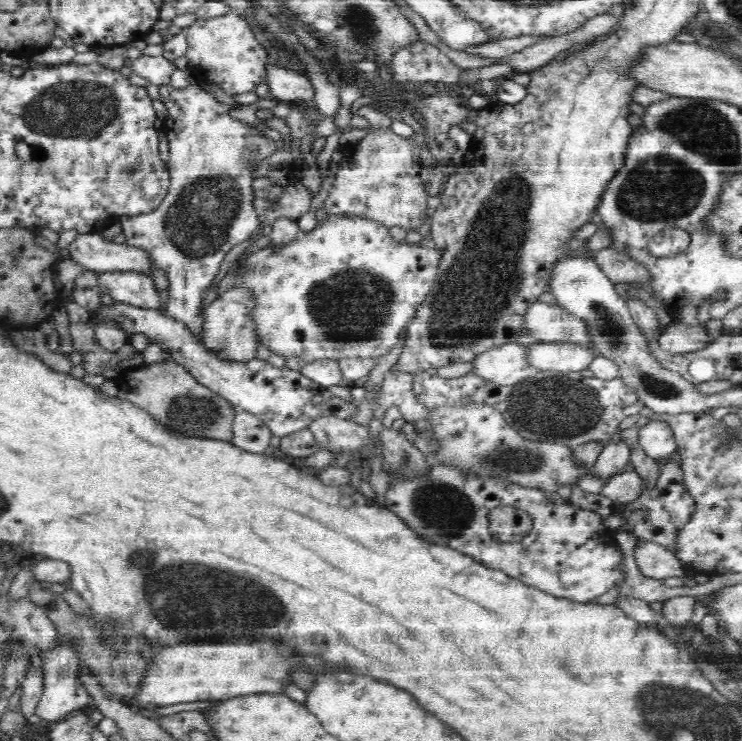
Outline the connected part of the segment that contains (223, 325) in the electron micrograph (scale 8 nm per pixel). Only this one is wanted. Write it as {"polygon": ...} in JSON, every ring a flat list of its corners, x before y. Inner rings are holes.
{"polygon":[[235,285,224,290,206,307,206,332,200,342,212,350,218,358,228,357,229,360,243,361,256,356,256,348,261,338,257,318,254,317,259,302,254,289,244,285],[220,351,220,354,217,352]]}

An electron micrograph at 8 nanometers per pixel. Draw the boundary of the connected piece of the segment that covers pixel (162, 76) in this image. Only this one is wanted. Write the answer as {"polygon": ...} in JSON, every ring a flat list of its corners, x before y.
{"polygon":[[141,55,137,60,132,61,132,71,142,76,148,85,157,87,169,86,170,78,176,67,173,62,163,56,152,57]]}

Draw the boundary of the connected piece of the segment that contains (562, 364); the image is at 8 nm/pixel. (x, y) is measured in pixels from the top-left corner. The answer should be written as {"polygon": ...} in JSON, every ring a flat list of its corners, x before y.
{"polygon":[[565,340,544,341,532,345,530,361,538,370,554,369,563,373,576,373,590,369,597,352,586,343]]}

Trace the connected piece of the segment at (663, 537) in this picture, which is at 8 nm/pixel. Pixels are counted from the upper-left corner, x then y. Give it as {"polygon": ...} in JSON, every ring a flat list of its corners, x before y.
{"polygon":[[673,458,662,462,662,476,658,480,656,490,645,492,644,488,642,496,643,498,638,503,621,507,631,524,634,524,634,534,639,540,652,540,671,549,674,546,674,536,678,526,684,525,695,510,694,499,688,492,680,465]]}

